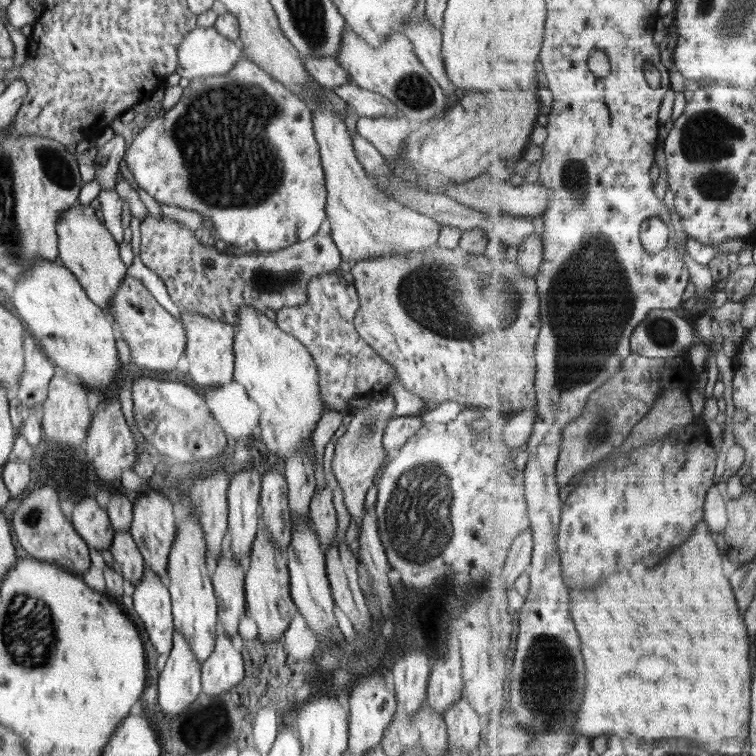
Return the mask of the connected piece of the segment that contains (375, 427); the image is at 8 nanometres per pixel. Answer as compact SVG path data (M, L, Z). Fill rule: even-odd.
M388 392L388 395L382 401L381 404L370 403L366 408L358 409L357 414L354 414L350 418L350 423L346 425L346 431L338 438L335 444L334 457L332 458L332 474L334 474L340 488L342 488L342 494L344 494L344 504L350 516L354 522L358 525L358 534L360 535L360 526L362 526L362 516L364 516L364 498L366 492L372 484L374 484L374 478L378 474L378 470L382 468L382 464L387 460L389 453L386 452L382 437L384 437L384 427L389 424L389 421L394 418L393 413L396 409L396 402L394 395Z

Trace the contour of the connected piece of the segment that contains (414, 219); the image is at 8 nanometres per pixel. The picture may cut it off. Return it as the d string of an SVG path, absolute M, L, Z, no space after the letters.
M311 106L312 124L315 139L320 146L322 168L325 172L325 185L327 190L327 203L325 213L330 221L334 244L339 248L341 260L344 262L358 262L380 255L408 255L412 251L428 250L428 247L437 246L440 225L436 220L400 204L396 199L390 197L377 184L374 177L368 176L360 161L356 158L351 135L344 120L332 112L330 108L322 106Z

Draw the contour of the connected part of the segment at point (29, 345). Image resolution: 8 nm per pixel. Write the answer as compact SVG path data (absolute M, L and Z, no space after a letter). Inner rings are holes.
M29 333L25 335L23 350L24 372L22 372L19 386L13 394L25 407L33 408L42 405L46 400L49 382L58 371Z

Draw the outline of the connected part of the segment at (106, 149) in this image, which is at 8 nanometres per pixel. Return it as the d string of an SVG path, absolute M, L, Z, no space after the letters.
M120 134L113 135L104 145L98 148L94 168L96 169L95 180L102 190L112 190L118 180L120 161L126 152L126 140Z

